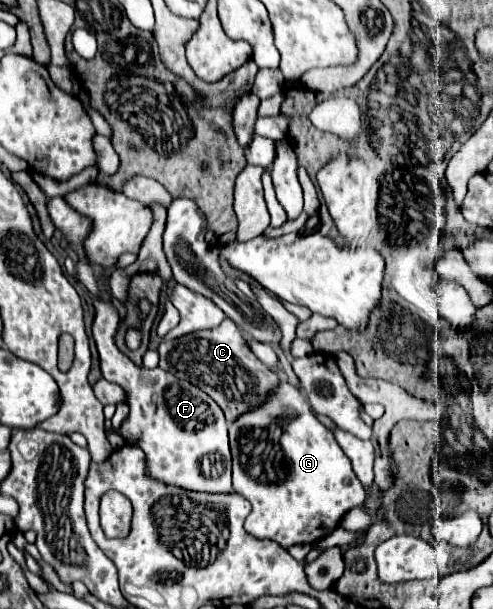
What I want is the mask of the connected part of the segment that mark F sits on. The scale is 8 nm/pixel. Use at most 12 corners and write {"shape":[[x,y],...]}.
{"shape":[[93,299],[101,375],[125,389],[117,435],[151,479],[227,493],[221,407],[113,343],[119,313]]}

